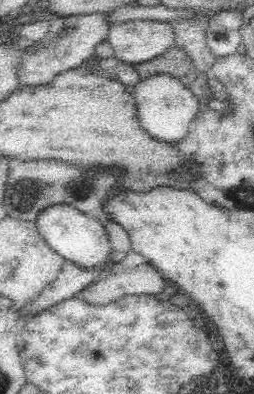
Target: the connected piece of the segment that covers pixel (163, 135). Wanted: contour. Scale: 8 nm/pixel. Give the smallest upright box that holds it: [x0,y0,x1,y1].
[131,74,204,142]

